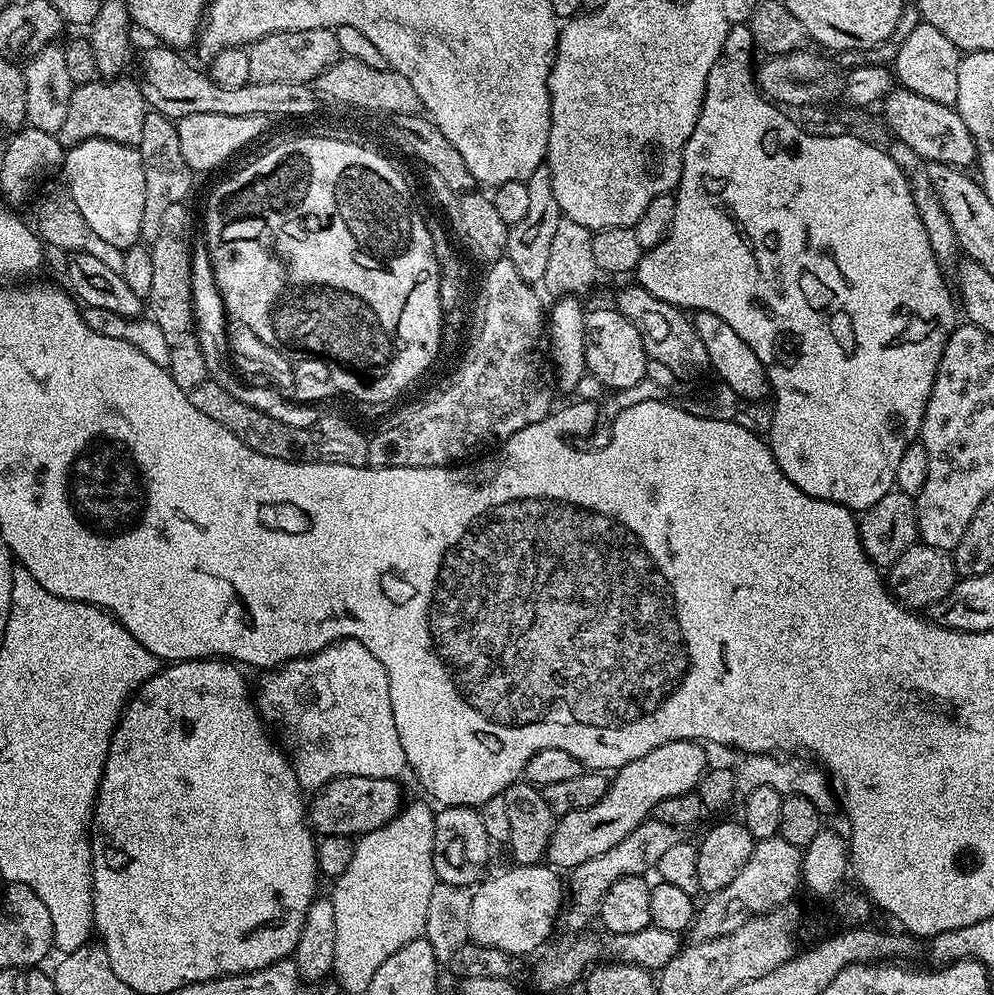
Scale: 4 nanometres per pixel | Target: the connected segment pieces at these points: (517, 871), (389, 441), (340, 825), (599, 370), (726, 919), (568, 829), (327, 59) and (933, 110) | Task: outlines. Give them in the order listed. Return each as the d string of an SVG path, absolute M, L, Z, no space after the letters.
M544 862L511 867L493 880L484 878L475 885L471 893L469 937L473 944L524 958L527 952L543 949L544 940L551 938L566 904L566 884L561 873Z
M501 258L498 260L493 260L491 263L487 265L488 273L484 276L484 285L480 288L480 305L476 308L476 325L471 325L470 328L470 335L467 337L466 343L463 345L462 348L462 357L464 356L464 361L461 362L460 365L456 368L456 373L452 376L452 381L449 382L448 385L445 386L444 389L441 390L437 396L432 396L429 398L425 404L420 404L417 406L416 409L413 410L412 413L409 414L405 420L400 420L397 424L392 424L389 428L384 428L381 430L380 433L377 434L375 437L374 435L368 441L368 464L374 468L446 468L452 465L455 465L457 462L464 462L467 461L469 458L475 457L477 454L475 452L480 452L483 448L488 448L487 450L495 449L497 446L504 443L504 441L509 440L511 436L514 434L518 434L518 430L526 430L526 426L534 426L534 422L542 422L548 415L553 411L554 403L552 404L552 388L553 385L550 383L550 364L549 361L546 359L546 304L544 308L544 304L540 301L540 296L536 293L537 289L533 287L531 284L527 284L525 280L522 278L522 274L518 274L517 267L514 266L514 262L510 262L506 258Z
M339 776L334 778L330 783L324 784L321 788L315 789L316 796L306 808L306 819L313 829L320 836L351 836L359 838L378 830L382 826L386 826L386 822L390 822L399 814L402 807L402 799L400 800L400 788L396 780L390 778L366 778L365 776Z
M615 307L596 308L584 318L582 333L582 359L587 375L599 378L608 390L634 386L646 377L648 355L642 338L631 320L627 320Z
M781 836L756 841L750 854L750 862L742 866L742 871L722 890L711 893L703 905L699 905L696 919L690 929L691 939L702 943L738 930L747 920L752 920L763 912L787 905L796 891L801 891L804 875L804 853Z
M675 740L622 766L611 777L606 794L602 794L594 806L570 810L555 821L546 853L547 863L560 870L582 866L582 862L590 862L590 858L598 858L598 854L606 854L606 850L618 846L630 830L655 813L658 802L693 791L708 764L703 748L697 741Z
M330 28L318 30L290 30L272 32L255 40L248 48L251 82L294 82L308 84L315 82L325 70L342 59L338 38Z
M893 87L882 101L884 120L893 137L914 150L928 164L949 164L955 168L971 169L977 163L976 139L966 130L966 122L957 114L955 107L942 102L930 102L930 98L922 98L922 94L914 94L914 90Z

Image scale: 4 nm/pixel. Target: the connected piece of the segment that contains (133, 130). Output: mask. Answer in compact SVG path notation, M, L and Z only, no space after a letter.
M97 78L89 84L75 85L70 94L70 106L66 110L66 122L62 122L58 137L67 150L87 140L109 140L119 144L139 145L142 138L142 122L150 111L139 83L135 79Z

